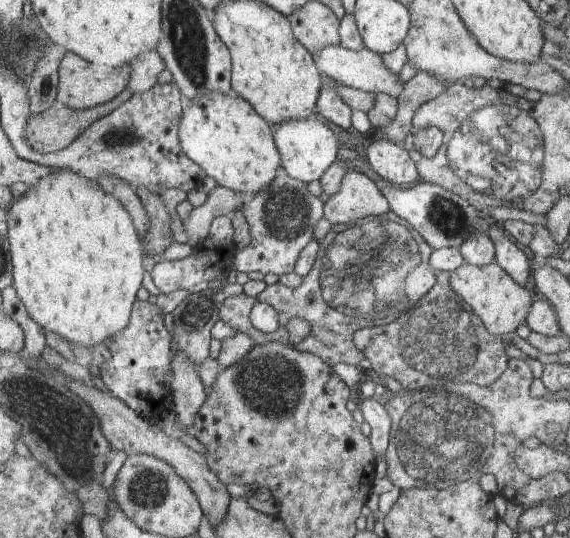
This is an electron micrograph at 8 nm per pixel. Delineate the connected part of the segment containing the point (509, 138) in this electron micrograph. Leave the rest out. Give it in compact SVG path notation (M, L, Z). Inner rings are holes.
M452 83L436 99L426 101L412 117L413 129L404 141L406 151L418 164L422 178L433 184L441 184L448 191L463 196L481 211L490 207L508 207L508 203L511 203L511 207L524 207L528 199L536 199L544 181L542 177L549 176L546 175L549 172L546 169L548 139L544 139L544 123L540 123L528 111L528 103L532 103L532 99L526 99L526 109L522 109L522 101L518 103L518 98L520 97L508 93L504 88L490 88L490 85L471 88L463 83ZM428 127L437 127L443 133L441 149L433 158L416 151L416 131L424 131Z

